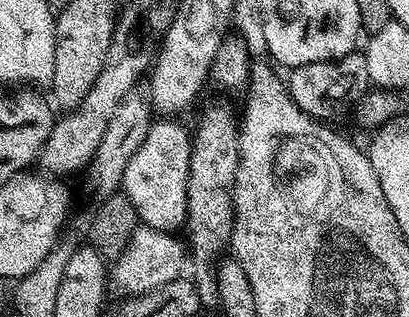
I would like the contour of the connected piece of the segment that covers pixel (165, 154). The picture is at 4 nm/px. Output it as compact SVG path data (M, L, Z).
M158 121L146 140L128 161L122 187L135 207L137 218L145 226L158 231L173 232L186 221L186 182L189 177L191 136L178 121Z

